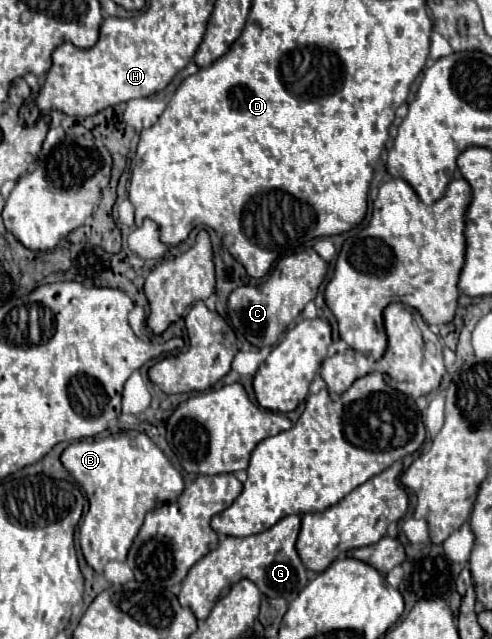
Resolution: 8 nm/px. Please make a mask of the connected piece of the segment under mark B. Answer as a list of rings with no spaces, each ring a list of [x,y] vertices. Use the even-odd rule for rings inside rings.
[[[137,430],[121,431],[105,438],[87,438],[70,443],[62,453],[62,465],[82,485],[89,503],[88,512],[79,527],[79,542],[86,563],[96,573],[102,573],[108,561],[126,561],[128,549],[144,523],[146,511],[154,509],[158,503],[176,501],[184,489],[180,471],[172,467],[168,457],[154,445],[152,439],[148,439],[146,433]]]

